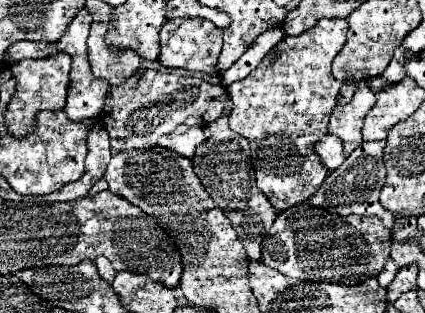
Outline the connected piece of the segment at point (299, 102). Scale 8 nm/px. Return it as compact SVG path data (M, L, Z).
M320 19L316 27L304 31L302 35L284 37L248 77L226 87L230 99L234 101L234 109L230 113L230 127L250 141L258 189L270 199L276 211L284 211L296 203L308 201L312 197L312 191L322 185L328 173L326 167L320 163L318 155L314 153L314 145L328 133L330 113L338 103L338 91L342 83L332 77L332 61L342 51L346 39L346 19Z

